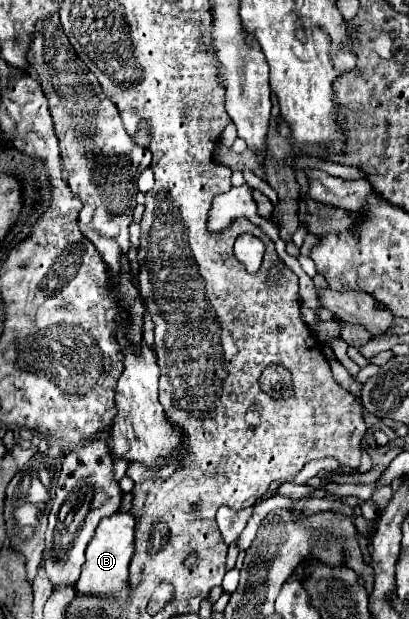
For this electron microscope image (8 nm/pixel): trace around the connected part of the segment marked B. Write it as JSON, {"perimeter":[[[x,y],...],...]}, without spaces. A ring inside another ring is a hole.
{"perimeter":[[[116,513],[100,521],[96,535],[86,549],[86,563],[82,567],[80,579],[76,581],[76,589],[82,595],[98,595],[98,597],[118,599],[120,603],[126,603],[130,595],[128,565],[134,555],[134,523],[136,521],[130,513]]]}

